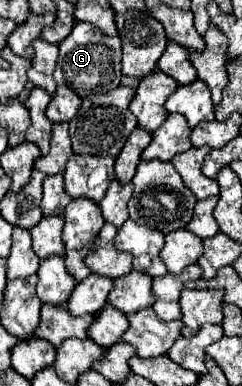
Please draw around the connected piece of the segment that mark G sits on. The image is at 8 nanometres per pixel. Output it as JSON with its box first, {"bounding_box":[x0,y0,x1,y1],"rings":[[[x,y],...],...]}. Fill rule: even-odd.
{"bounding_box":[55,22,121,98],"rings":[[[75,22],[73,32],[59,44],[55,82],[71,88],[81,98],[107,94],[117,88],[121,82],[121,40],[117,36],[105,36],[93,24]]]}

